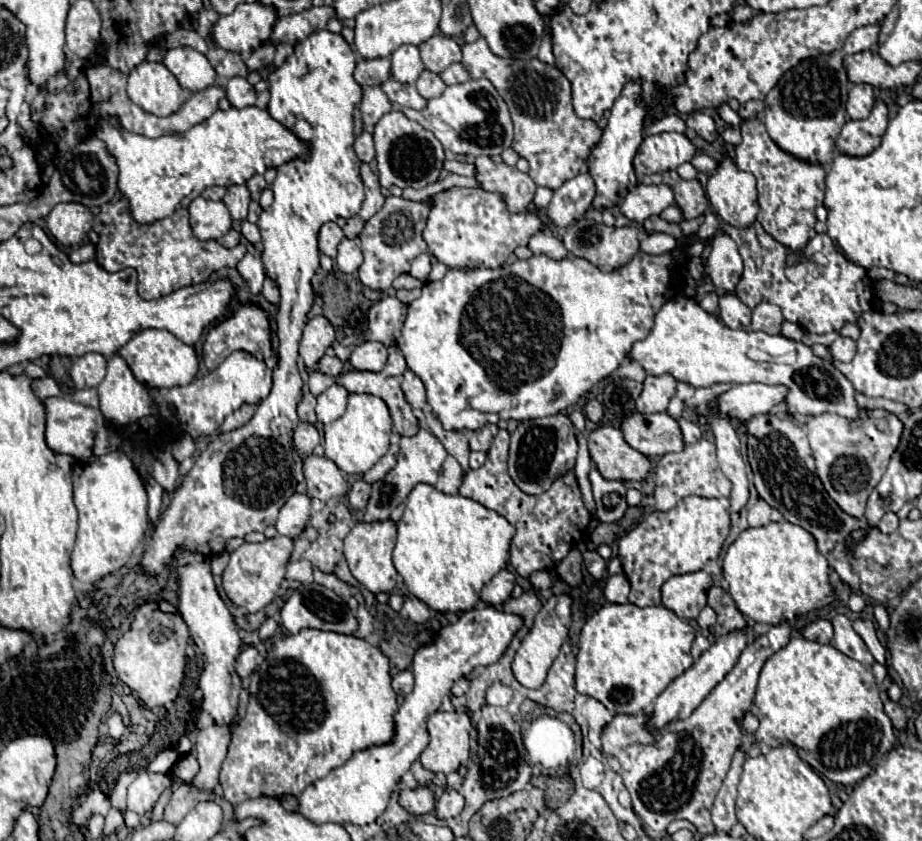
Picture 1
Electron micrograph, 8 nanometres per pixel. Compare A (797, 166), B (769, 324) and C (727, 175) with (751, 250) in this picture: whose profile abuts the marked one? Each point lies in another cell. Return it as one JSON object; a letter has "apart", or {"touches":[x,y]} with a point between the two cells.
{"A":{"touches":[781,242]},"B":{"touches":[772,304]},"C":{"touches":[737,226]}}

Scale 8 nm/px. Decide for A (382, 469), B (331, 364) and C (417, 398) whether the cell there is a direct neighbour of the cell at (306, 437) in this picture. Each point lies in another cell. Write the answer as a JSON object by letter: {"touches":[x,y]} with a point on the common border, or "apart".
{"A":"apart","B":"apart","C":"apart"}

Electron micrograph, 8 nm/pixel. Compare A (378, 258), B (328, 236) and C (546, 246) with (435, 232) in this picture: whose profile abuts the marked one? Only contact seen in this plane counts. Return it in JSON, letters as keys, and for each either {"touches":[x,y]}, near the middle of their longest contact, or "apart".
{"A":{"touches":[425,226]},"B":"apart","C":{"touches":[534,234]}}

